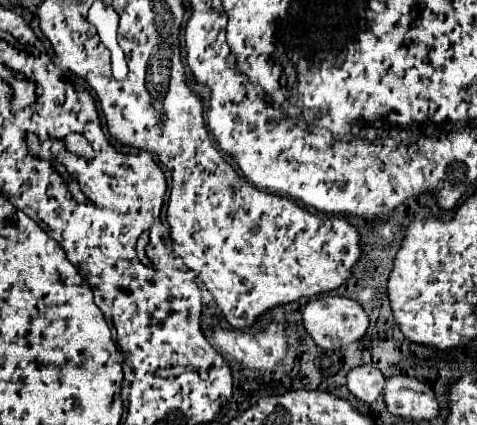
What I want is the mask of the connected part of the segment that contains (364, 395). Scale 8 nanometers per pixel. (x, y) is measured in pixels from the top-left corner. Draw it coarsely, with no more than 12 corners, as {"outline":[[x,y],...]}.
{"outline":[[355,366],[347,388],[363,402],[383,392],[385,376],[375,366]]}

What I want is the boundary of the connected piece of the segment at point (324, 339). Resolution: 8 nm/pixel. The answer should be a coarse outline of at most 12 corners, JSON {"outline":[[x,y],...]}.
{"outline":[[317,296],[303,326],[321,348],[365,336],[369,318],[345,296]]}

